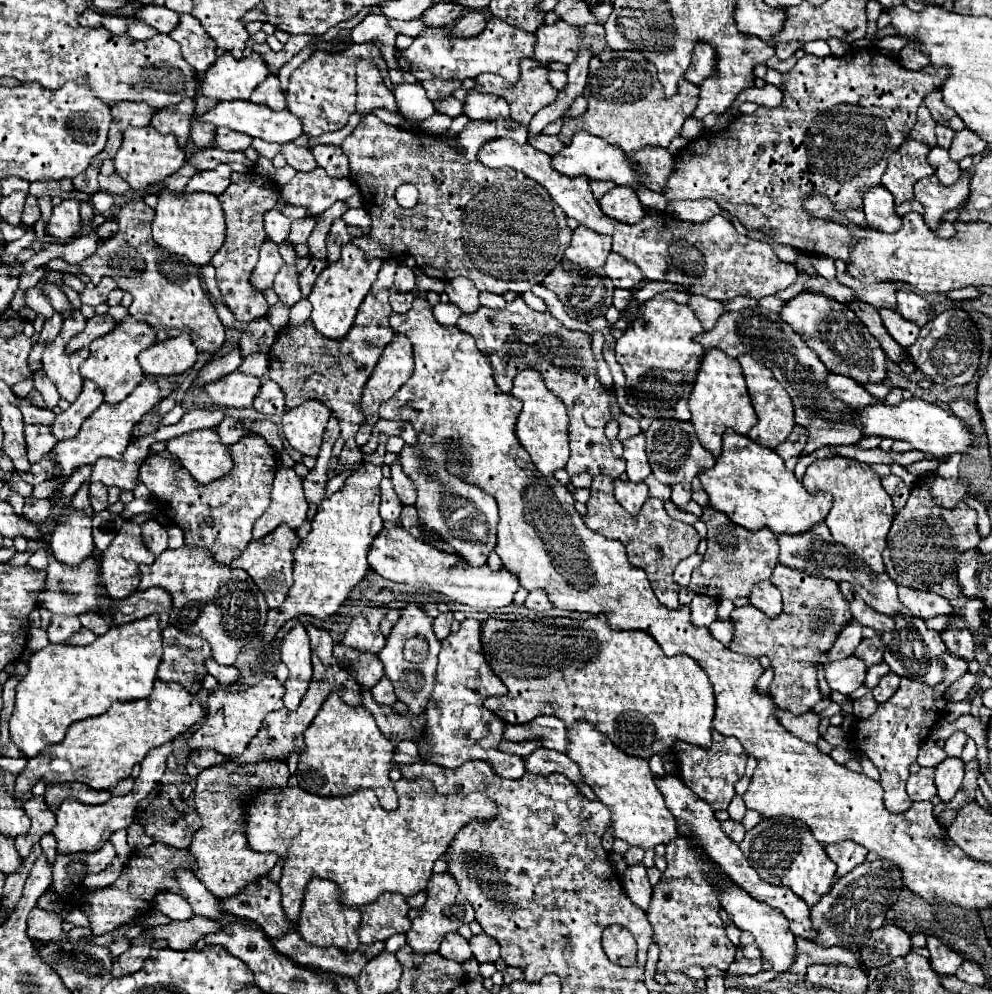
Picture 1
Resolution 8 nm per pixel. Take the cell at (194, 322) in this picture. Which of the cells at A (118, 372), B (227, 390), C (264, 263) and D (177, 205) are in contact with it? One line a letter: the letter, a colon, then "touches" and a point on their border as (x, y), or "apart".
A: touches (144, 321)
B: apart
C: apart
D: touches (167, 249)

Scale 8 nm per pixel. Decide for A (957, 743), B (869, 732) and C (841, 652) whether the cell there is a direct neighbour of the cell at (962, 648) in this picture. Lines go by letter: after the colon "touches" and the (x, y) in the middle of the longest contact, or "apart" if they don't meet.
A: apart
B: touches (957, 656)
C: apart

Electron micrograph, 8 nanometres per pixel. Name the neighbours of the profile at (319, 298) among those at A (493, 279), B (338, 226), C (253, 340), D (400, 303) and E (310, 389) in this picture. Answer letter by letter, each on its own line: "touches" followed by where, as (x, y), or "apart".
A: touches (364, 252)
B: touches (340, 252)
C: apart
D: apart
E: touches (354, 316)

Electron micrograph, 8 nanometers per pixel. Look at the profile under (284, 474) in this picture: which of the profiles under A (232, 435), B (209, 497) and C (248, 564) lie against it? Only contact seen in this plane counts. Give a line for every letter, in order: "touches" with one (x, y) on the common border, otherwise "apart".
A: apart
B: touches (269, 503)
C: touches (274, 529)

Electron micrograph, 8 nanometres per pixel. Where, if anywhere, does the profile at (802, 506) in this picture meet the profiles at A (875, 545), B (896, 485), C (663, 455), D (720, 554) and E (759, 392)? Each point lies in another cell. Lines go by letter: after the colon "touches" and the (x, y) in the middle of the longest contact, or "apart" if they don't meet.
A: touches (817, 492)
B: apart
C: touches (708, 468)
D: touches (741, 525)
E: touches (759, 443)

